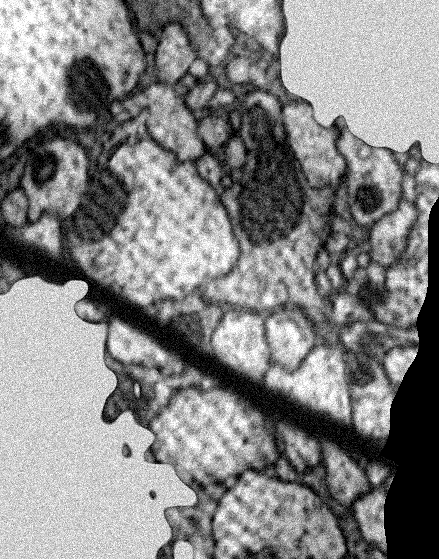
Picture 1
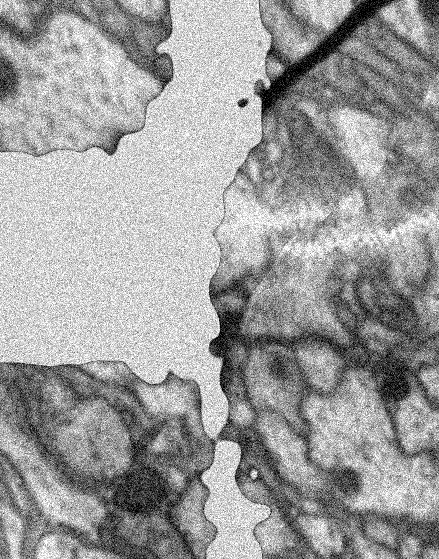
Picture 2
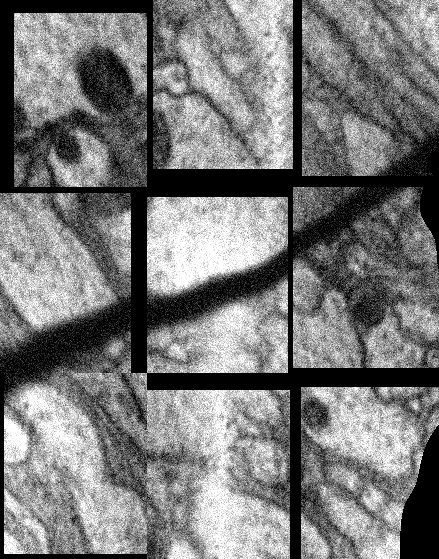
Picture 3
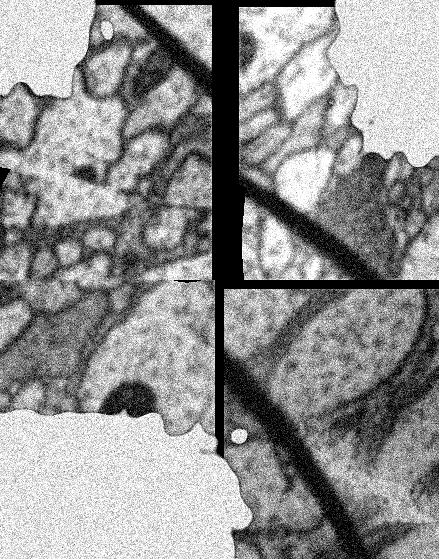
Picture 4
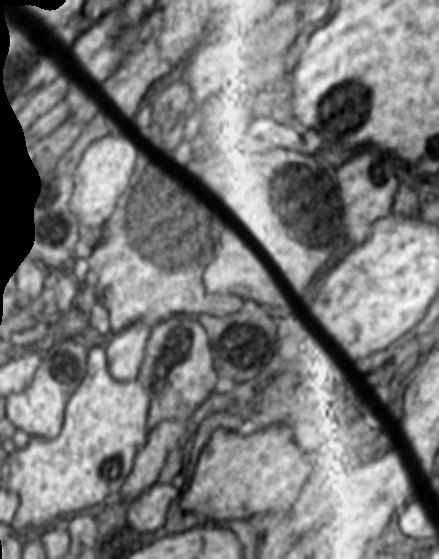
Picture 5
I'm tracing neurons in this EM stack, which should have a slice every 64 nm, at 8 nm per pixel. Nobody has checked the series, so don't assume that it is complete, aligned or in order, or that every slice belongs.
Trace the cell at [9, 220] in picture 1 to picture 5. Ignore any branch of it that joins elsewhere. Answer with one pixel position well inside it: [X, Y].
[406, 201]

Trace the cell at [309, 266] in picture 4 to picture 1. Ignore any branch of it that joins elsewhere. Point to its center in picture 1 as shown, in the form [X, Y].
[348, 265]

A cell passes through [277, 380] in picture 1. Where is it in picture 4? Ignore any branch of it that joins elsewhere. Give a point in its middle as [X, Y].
[77, 140]

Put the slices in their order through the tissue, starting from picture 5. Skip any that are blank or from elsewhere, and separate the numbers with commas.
5, 4, 3, 2, 1

